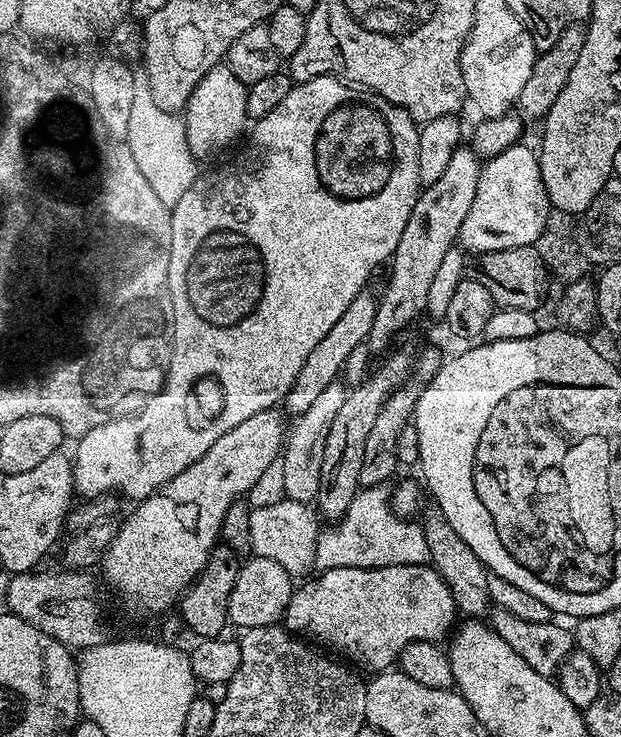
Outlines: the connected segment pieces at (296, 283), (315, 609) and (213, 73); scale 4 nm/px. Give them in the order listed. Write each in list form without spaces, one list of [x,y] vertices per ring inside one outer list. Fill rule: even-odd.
[[[321,74],[319,76],[313,76],[311,80],[299,81],[299,83],[288,91],[286,98],[282,98],[282,102],[278,102],[278,106],[274,106],[274,110],[270,110],[270,114],[266,114],[260,120],[255,121],[251,127],[252,137],[249,138],[248,145],[241,150],[240,157],[238,157],[229,168],[224,168],[221,172],[214,173],[213,176],[201,175],[192,183],[190,190],[186,190],[186,194],[182,194],[182,198],[178,198],[178,202],[171,205],[170,270],[168,271],[170,351],[168,353],[168,371],[164,374],[164,387],[161,388],[159,392],[154,393],[140,408],[139,412],[122,418],[121,420],[106,422],[106,426],[94,426],[94,430],[90,430],[85,436],[79,437],[79,439],[75,441],[76,456],[73,455],[71,457],[72,486],[79,495],[81,492],[84,498],[99,498],[109,494],[119,494],[121,497],[123,497],[122,495],[129,496],[132,502],[142,501],[150,494],[154,494],[163,484],[170,482],[170,478],[182,474],[182,470],[186,470],[186,466],[190,466],[198,458],[202,458],[202,454],[206,454],[206,450],[210,450],[210,446],[214,446],[214,442],[218,438],[222,438],[222,434],[226,434],[226,430],[234,430],[234,426],[242,426],[242,422],[246,422],[246,418],[250,418],[253,414],[258,414],[262,410],[266,410],[267,408],[275,409],[277,405],[283,401],[285,394],[292,389],[292,383],[298,374],[298,370],[302,370],[302,362],[306,362],[306,358],[310,358],[310,350],[314,350],[314,346],[318,346],[318,342],[322,342],[322,338],[326,338],[326,334],[330,334],[334,322],[338,322],[338,318],[342,318],[346,306],[350,306],[350,302],[354,302],[356,295],[365,291],[367,284],[364,283],[371,278],[372,271],[374,271],[383,260],[384,263],[391,261],[392,252],[398,246],[398,238],[402,238],[402,230],[406,230],[406,218],[410,218],[410,210],[416,204],[416,197],[420,195],[422,185],[418,178],[418,138],[420,137],[420,129],[417,121],[413,120],[411,114],[405,111],[404,108],[399,108],[397,104],[391,104],[389,100],[376,95],[375,92],[357,90],[335,75]]]
[[[428,564],[381,568],[335,568],[323,570],[316,575],[305,579],[303,581],[305,584],[301,588],[299,585],[293,591],[290,602],[284,610],[283,627],[309,641],[317,640],[318,643],[325,644],[320,645],[325,649],[333,648],[328,649],[333,653],[341,652],[336,654],[345,661],[353,660],[348,661],[353,665],[361,664],[362,667],[369,668],[369,673],[372,674],[391,669],[397,663],[402,649],[410,646],[410,642],[443,641],[443,636],[445,635],[445,639],[453,631],[458,620],[458,611],[450,586]]]
[[[226,64],[214,65],[199,80],[182,112],[187,144],[195,159],[202,160],[224,149],[239,136],[248,120],[245,114],[246,96],[247,87],[235,78]]]

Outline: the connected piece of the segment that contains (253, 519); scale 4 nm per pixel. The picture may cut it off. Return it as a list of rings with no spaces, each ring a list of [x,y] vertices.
[[[287,498],[276,504],[252,508],[250,514],[251,553],[278,562],[293,577],[303,577],[311,573],[315,567],[316,544],[320,533],[318,522],[320,523],[319,515],[309,503]]]

